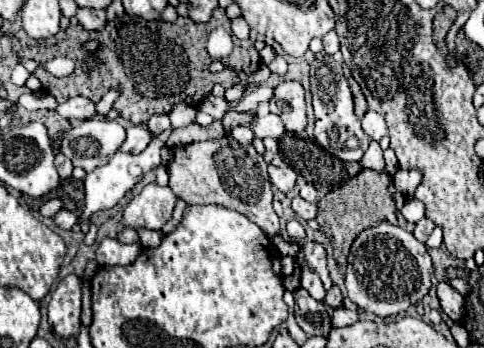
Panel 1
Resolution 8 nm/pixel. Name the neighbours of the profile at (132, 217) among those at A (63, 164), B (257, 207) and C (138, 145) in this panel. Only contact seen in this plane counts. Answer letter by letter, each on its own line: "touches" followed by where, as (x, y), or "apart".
A: apart
B: touches (172, 191)
C: apart

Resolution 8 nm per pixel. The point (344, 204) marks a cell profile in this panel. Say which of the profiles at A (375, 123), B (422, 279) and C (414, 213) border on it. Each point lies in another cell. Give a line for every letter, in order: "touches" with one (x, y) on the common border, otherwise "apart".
A: apart
B: touches (356, 237)
C: touches (401, 215)

